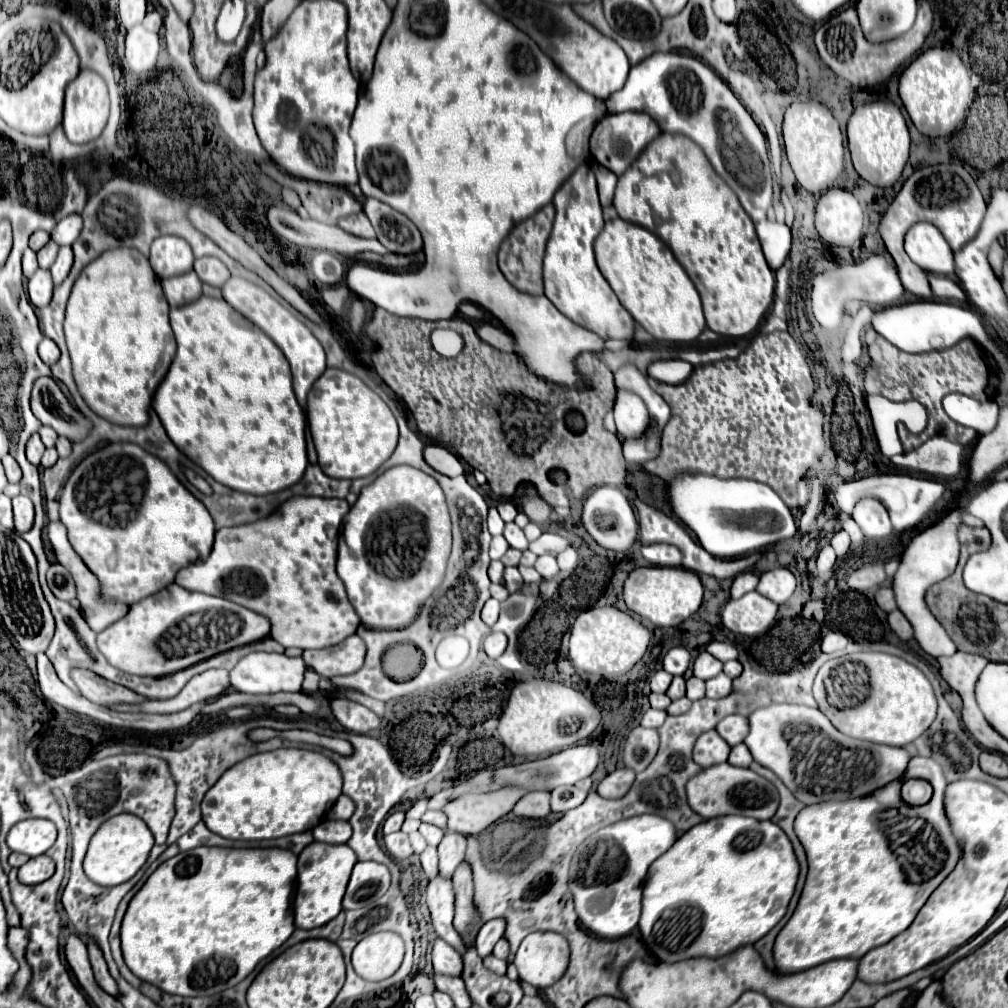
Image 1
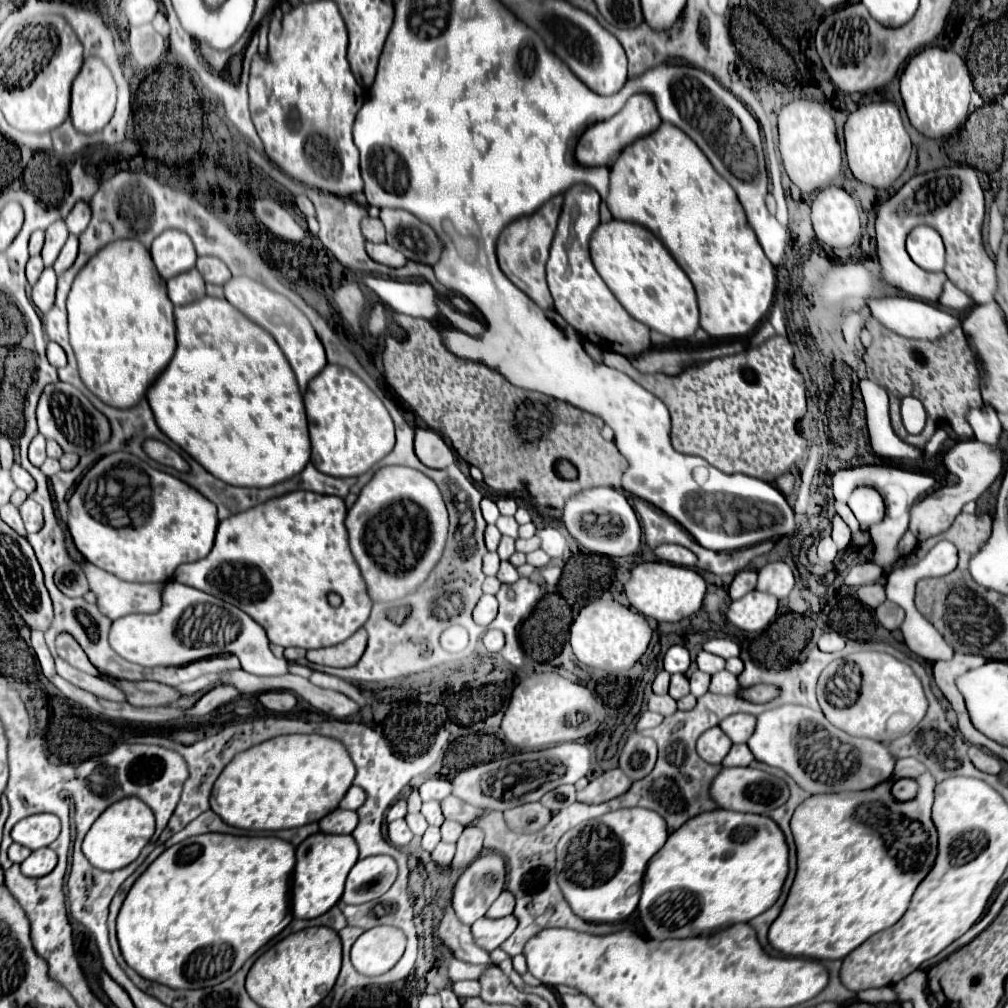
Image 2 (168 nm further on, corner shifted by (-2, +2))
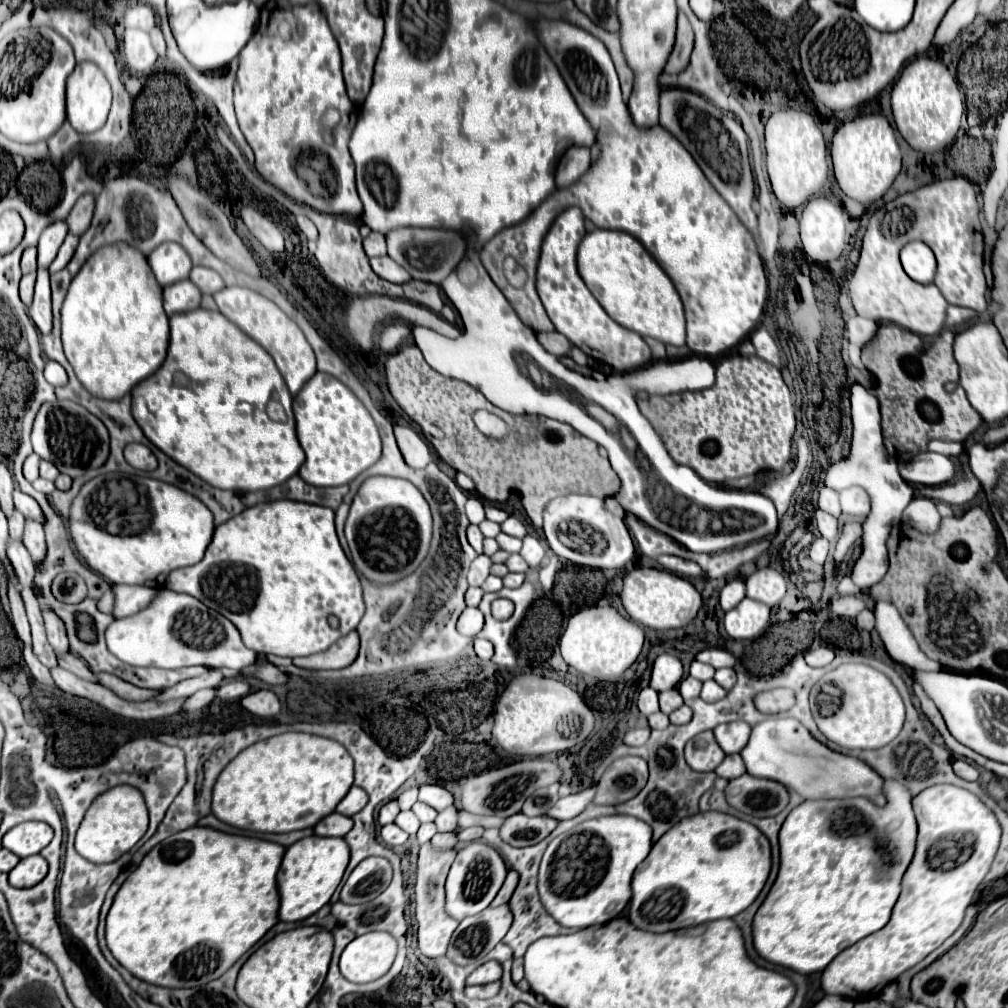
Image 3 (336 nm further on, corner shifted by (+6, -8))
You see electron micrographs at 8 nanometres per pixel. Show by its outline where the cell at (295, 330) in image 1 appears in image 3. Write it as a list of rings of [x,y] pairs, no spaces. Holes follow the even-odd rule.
[[[224,287],[222,291],[214,293],[214,301],[224,317],[228,317],[234,325],[238,325],[248,337],[252,337],[272,355],[292,395],[296,395],[302,385],[316,373],[316,357],[310,343],[306,341],[300,327],[276,303],[246,287]]]

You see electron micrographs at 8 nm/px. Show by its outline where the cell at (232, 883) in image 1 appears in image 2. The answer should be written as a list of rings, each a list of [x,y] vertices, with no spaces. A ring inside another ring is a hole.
[[[202,833],[188,837],[172,847],[168,847],[156,861],[150,863],[150,867],[136,879],[132,889],[128,891],[118,919],[116,919],[116,935],[122,949],[122,955],[126,963],[140,973],[146,979],[154,979],[162,985],[178,987],[178,989],[194,989],[194,987],[210,987],[214,983],[222,983],[222,979],[228,979],[228,975],[234,975],[242,967],[246,959],[250,959],[262,945],[266,945],[272,937],[276,937],[290,921],[292,915],[288,907],[288,889],[290,889],[290,877],[296,863],[296,849],[292,843],[278,839],[278,837],[242,837],[242,835],[226,835],[226,833]]]

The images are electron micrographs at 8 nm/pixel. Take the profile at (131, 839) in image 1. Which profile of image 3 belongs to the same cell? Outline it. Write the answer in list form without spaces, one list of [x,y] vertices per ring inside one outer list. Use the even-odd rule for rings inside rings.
[[[118,785],[102,793],[86,811],[86,817],[76,833],[76,851],[94,865],[106,865],[128,853],[148,829],[148,809],[142,793],[130,785]]]

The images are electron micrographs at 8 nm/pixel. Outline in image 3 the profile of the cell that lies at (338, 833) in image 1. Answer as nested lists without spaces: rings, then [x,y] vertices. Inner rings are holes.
[[[332,813],[318,821],[314,833],[320,837],[344,837],[352,829],[352,819],[340,813]]]

